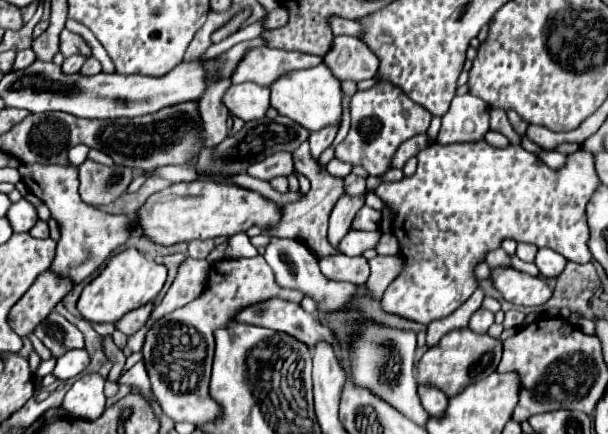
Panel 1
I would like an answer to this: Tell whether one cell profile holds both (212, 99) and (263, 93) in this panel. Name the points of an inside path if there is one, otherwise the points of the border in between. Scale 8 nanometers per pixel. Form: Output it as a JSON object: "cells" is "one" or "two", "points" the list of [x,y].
{"cells":"two","points":[[232,117],[226,104],[223,104],[223,98],[226,91],[233,84]]}

